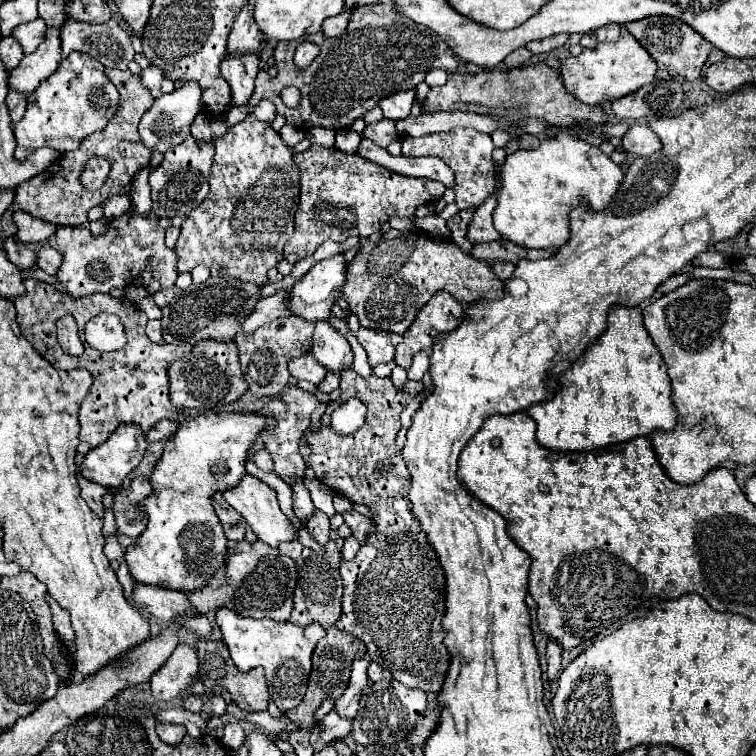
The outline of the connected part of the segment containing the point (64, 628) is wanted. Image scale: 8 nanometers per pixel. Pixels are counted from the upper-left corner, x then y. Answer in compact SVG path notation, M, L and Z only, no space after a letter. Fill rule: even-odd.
M46 593L46 597L48 597L48 605L50 605L50 609L52 609L52 615L54 615L54 629L56 629L66 641L72 641L72 639L74 639L74 631L72 631L72 627L70 627L70 615L68 615L68 611L64 611L64 609L56 603L56 599L52 599L48 593Z

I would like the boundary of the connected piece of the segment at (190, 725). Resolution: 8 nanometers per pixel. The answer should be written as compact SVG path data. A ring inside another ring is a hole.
M178 709L159 710L156 720L161 723L177 723L186 727L187 734L198 739L206 732L207 720L195 713Z

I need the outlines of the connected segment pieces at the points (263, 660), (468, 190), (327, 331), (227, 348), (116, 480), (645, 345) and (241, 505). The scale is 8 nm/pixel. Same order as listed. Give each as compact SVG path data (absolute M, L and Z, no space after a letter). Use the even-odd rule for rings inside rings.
M224 607L216 611L216 625L220 627L222 639L228 645L230 657L238 669L262 667L266 671L270 701L274 701L282 711L288 711L302 701L308 685L312 651L326 635L318 623L298 627L292 623L278 623L274 619L248 619Z
M456 127L446 133L432 133L424 137L400 137L402 141L402 153L408 157L440 157L456 177L456 205L458 209L468 209L474 205L480 205L488 195L494 193L496 183L492 181L492 151L494 143L488 133L480 133L476 129L468 127Z
M318 321L312 337L312 353L328 371L344 371L352 367L354 353L346 337L328 321Z
M202 341L194 345L192 353L174 361L168 369L170 401L176 409L214 409L228 405L248 391L248 383L240 371L236 343Z
M120 425L106 443L90 449L90 453L84 457L80 465L80 473L84 479L90 479L94 483L104 485L106 489L116 489L122 485L122 481L128 477L128 473L142 461L146 451L146 439L142 431L136 425Z
M614 305L608 313L608 327L606 331L586 347L586 351L564 371L558 375L560 379L560 385L562 389L560 391L556 389L558 387L558 381L556 379L548 379L548 385L550 390L556 393L552 399L548 401L542 401L542 403L536 403L532 407L526 409L526 413L536 421L538 425L538 431L536 431L536 439L540 445L552 449L552 451L592 451L592 449L600 449L600 447L606 447L606 445L612 445L612 443L620 443L620 441L630 441L632 437L638 437L638 435L650 435L654 429L672 429L676 425L676 419L678 419L678 411L676 411L676 405L672 401L672 381L668 379L668 367L664 367L664 359L658 351L658 347L652 343L648 331L644 329L642 325L642 315L640 315L640 309L638 307L626 307L626 305Z
M244 475L240 479L240 483L234 489L226 489L224 491L224 499L228 505L232 505L238 513L242 513L242 517L248 521L248 525L252 527L252 531L256 533L256 537L264 543L268 543L270 547L278 547L278 543L282 541L292 541L296 531L290 523L290 519L282 513L278 499L276 499L276 491L270 489L266 483L262 483L260 479L252 477L252 475Z

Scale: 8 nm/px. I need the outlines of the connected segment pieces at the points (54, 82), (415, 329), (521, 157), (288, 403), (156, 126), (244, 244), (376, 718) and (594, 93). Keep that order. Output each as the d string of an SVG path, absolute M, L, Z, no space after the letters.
M72 51L64 61L60 61L58 69L38 85L32 93L32 101L28 97L24 119L14 125L18 151L34 153L40 147L52 147L60 153L74 151L86 137L108 125L116 115L118 105L118 91L106 77L104 65L82 51Z
M436 293L414 319L412 327L402 335L402 343L396 347L396 363L404 369L412 365L414 353L430 349L434 337L442 331L452 331L466 317L462 303L448 293Z
M570 135L544 139L538 149L520 149L508 155L500 165L500 187L496 191L498 205L492 215L494 227L502 237L512 239L518 245L556 251L562 247L562 243L568 241L568 211L572 211L580 203L580 199L586 199L594 209L604 209L610 203L612 195L618 191L622 179L622 169L598 147Z
M290 387L284 391L282 397L276 397L272 401L268 401L260 415L264 417L270 417L274 419L274 427L272 429L264 429L264 433L260 433L260 439L264 441L264 447L270 451L272 459L274 459L274 471L284 477L286 481L290 481L290 487L294 491L294 515L300 519L300 521L308 521L316 507L310 499L310 491L306 489L304 485L304 471L306 471L306 465L298 453L298 443L304 435L304 431L308 429L308 421L310 421L310 415L312 411L318 407L318 399L314 393L308 393L308 391L302 391L300 387Z
M182 83L174 89L170 95L162 95L154 101L154 105L144 113L140 121L140 139L150 151L168 151L170 147L176 147L184 143L184 139L190 135L190 125L194 117L200 113L202 101L200 101L200 87L196 83Z
M248 115L242 123L230 127L222 139L214 141L214 163L208 197L200 203L200 207L188 213L174 247L178 253L180 273L192 271L196 265L204 263L210 269L210 275L222 273L226 277L237 277L240 281L250 281L256 285L268 283L266 273L284 259L282 247L294 233L294 213L300 199L300 175L292 155L292 147L284 145L270 123L258 121L254 115Z
M396 679L372 683L368 689L364 689L360 709L354 717L350 735L358 745L364 745L364 747L372 743L384 743L384 745L402 743L404 737L408 737L408 731L416 727L416 721L420 719L420 715L424 715L426 707L428 707L428 697L420 689L404 687Z
M614 25L594 31L598 43L594 49L584 49L578 57L562 59L562 79L566 89L586 105L600 105L602 101L614 101L618 97L638 91L642 85L654 83L656 61L652 55L626 31L626 27Z

